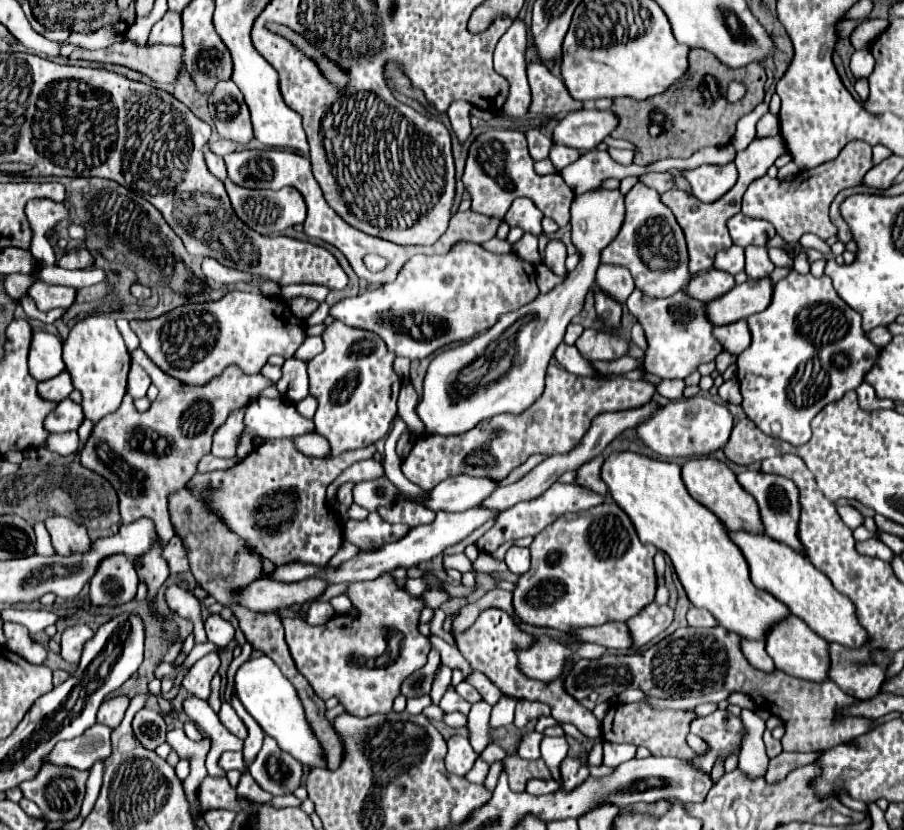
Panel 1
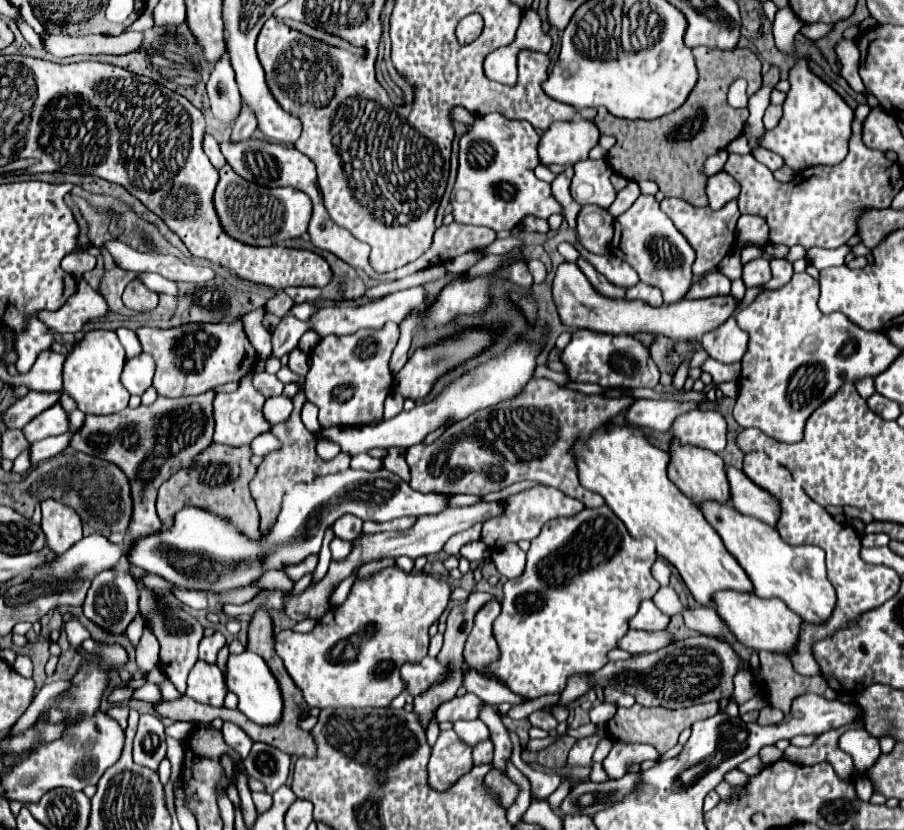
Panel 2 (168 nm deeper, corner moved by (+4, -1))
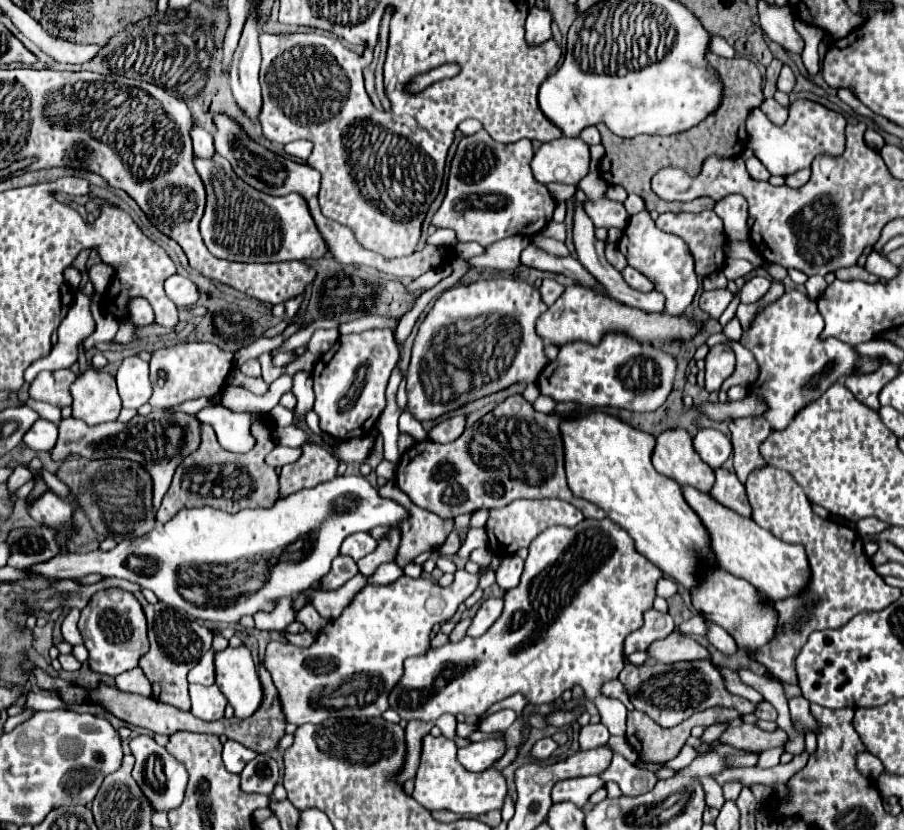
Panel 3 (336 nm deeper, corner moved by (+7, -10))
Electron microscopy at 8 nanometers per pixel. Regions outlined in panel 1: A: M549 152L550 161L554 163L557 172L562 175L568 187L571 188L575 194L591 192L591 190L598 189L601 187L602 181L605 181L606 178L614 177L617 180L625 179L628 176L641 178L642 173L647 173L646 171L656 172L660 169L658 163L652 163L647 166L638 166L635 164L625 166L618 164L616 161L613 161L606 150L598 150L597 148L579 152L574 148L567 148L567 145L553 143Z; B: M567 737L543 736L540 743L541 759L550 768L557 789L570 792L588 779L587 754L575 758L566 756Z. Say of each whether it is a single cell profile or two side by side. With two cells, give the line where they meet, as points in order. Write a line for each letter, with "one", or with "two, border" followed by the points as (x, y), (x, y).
A: two, border (581, 152), (576, 160), (573, 160), (558, 171)
B: two, border (566, 756), (558, 767), (559, 780), (557, 784)

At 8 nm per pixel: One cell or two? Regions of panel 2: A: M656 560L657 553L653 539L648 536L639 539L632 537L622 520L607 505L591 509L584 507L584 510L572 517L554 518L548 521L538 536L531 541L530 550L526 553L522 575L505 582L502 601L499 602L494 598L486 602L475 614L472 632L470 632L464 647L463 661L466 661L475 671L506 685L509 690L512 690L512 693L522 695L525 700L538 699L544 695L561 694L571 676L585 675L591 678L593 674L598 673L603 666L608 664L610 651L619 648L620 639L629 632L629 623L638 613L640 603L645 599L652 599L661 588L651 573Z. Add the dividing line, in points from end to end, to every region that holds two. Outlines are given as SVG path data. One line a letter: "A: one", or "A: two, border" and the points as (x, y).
A: two, border (501, 602), (500, 612), (491, 629), (499, 655), (496, 660), (479, 671)

